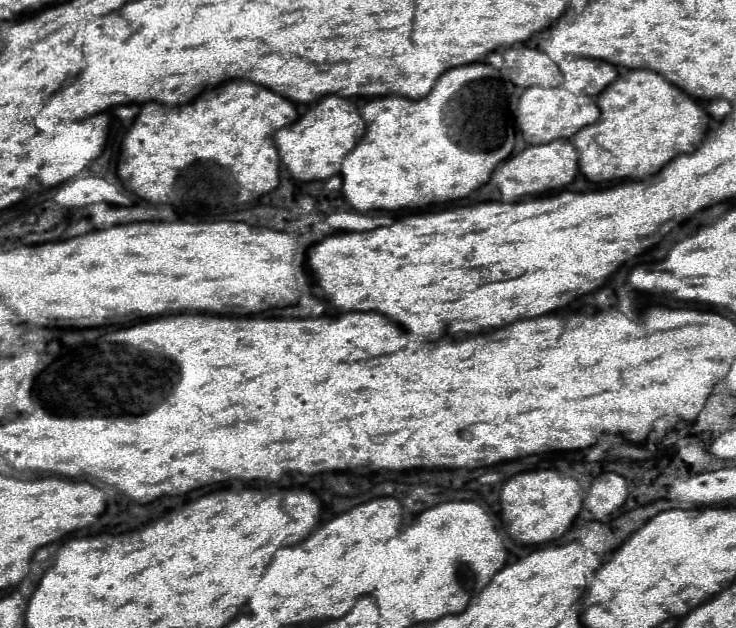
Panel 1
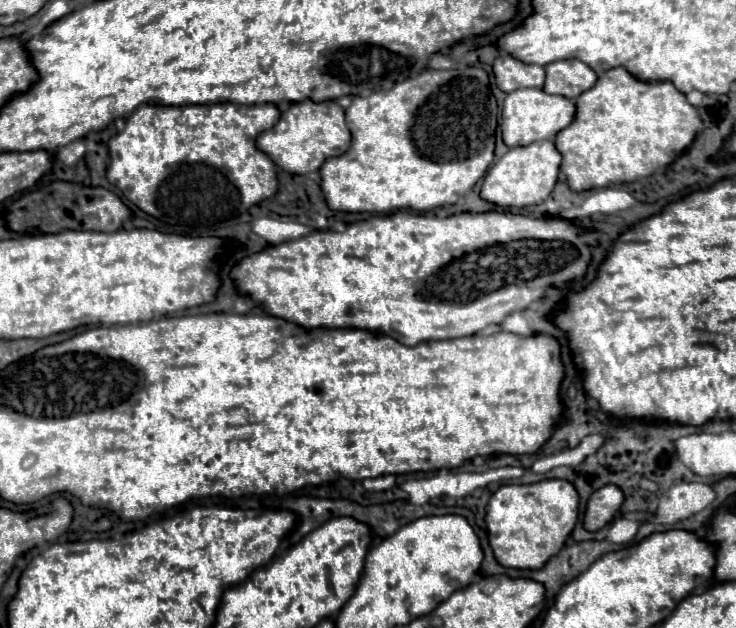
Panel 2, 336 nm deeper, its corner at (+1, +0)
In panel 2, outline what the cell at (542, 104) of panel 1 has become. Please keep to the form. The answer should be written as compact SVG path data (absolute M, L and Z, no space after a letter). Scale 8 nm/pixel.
M520 88L506 96L502 110L502 136L508 148L528 146L536 140L552 140L560 130L572 124L576 104L564 96L546 94L542 88Z

